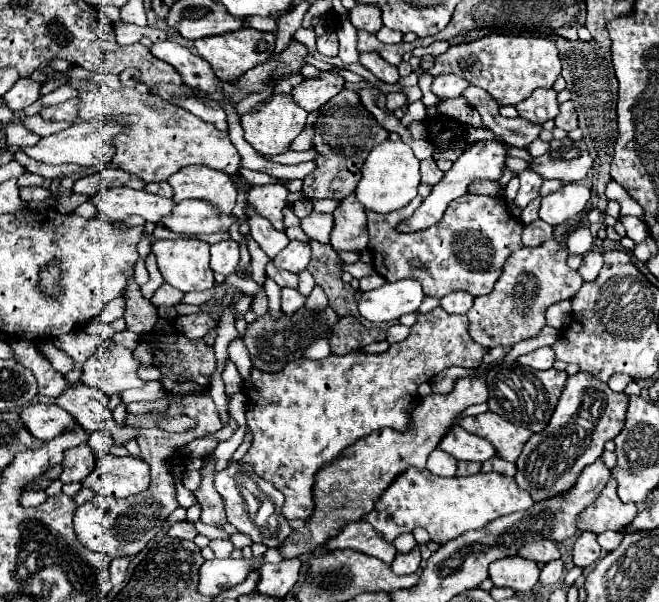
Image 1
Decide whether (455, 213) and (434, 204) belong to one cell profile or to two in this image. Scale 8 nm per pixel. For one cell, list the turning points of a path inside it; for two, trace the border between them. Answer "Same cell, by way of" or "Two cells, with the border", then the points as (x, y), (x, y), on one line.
Two cells, with the border (404, 220), (401, 226), (398, 226), (400, 232), (417, 232), (429, 228), (442, 219), (450, 202), (468, 193)

